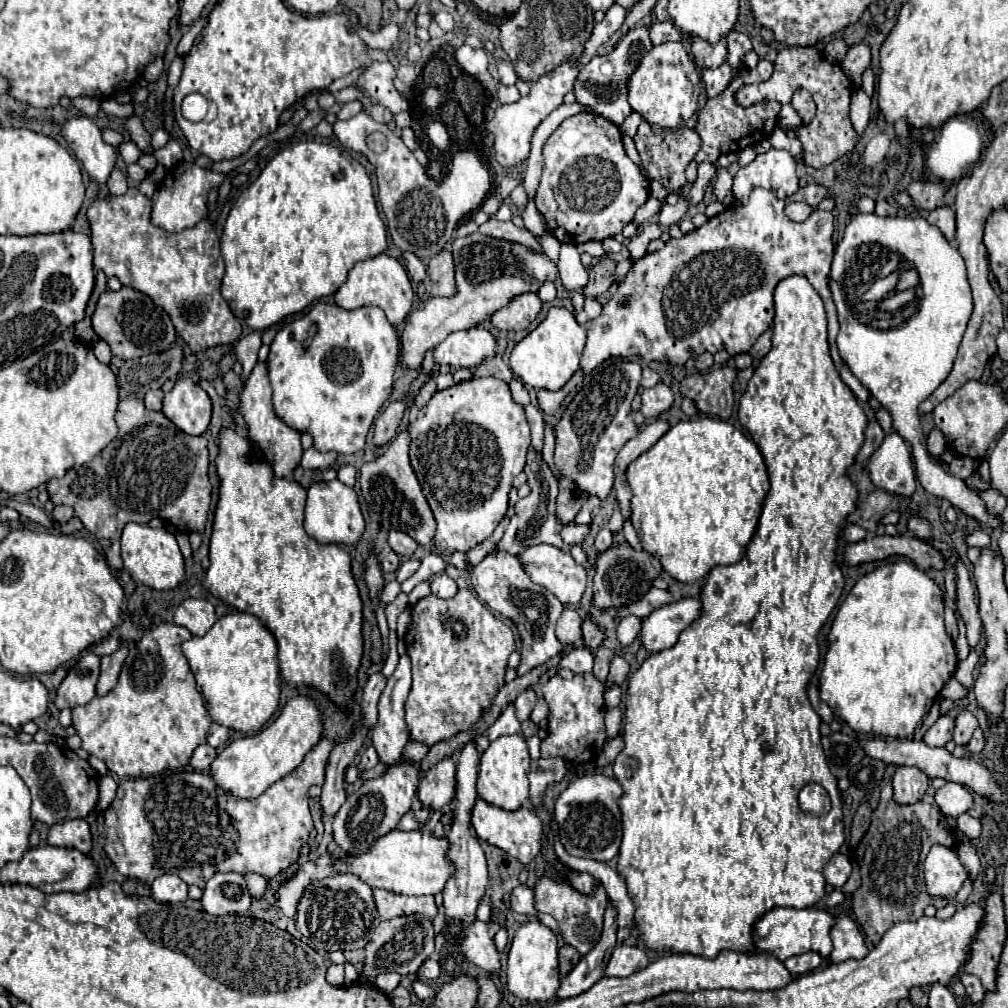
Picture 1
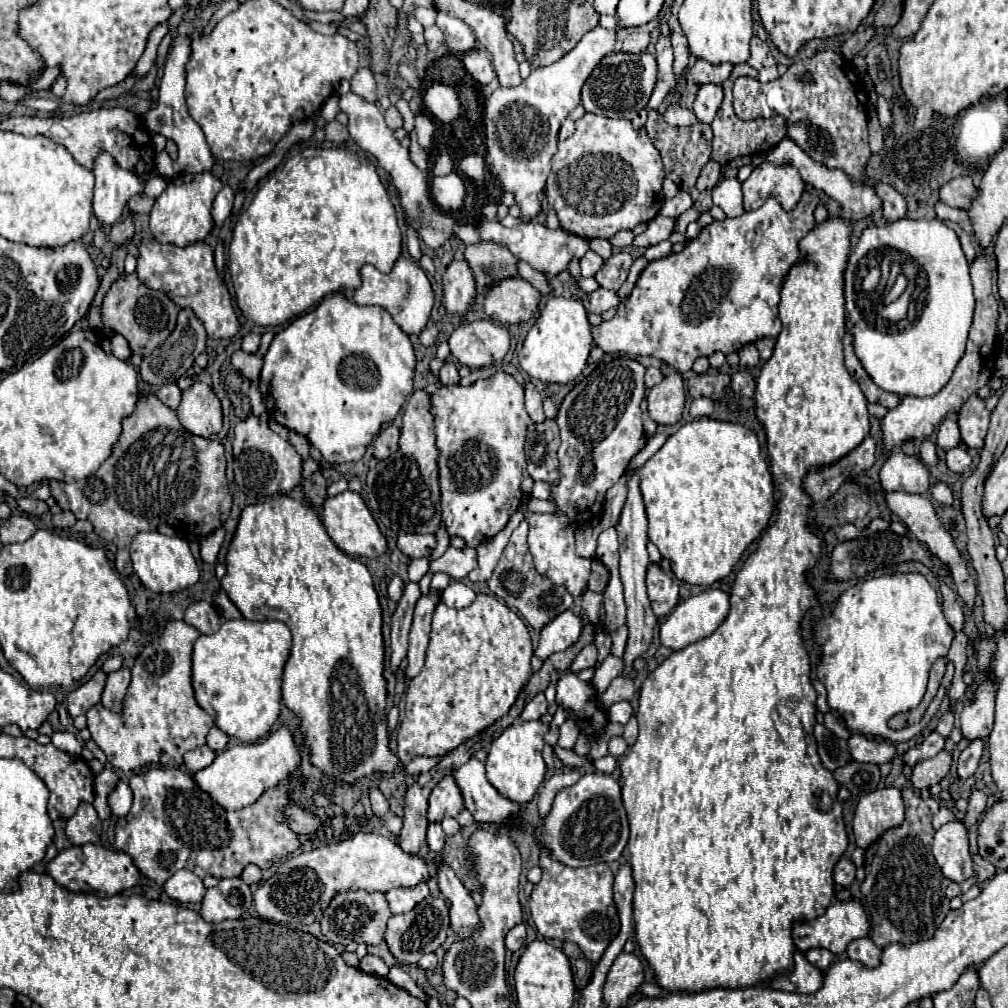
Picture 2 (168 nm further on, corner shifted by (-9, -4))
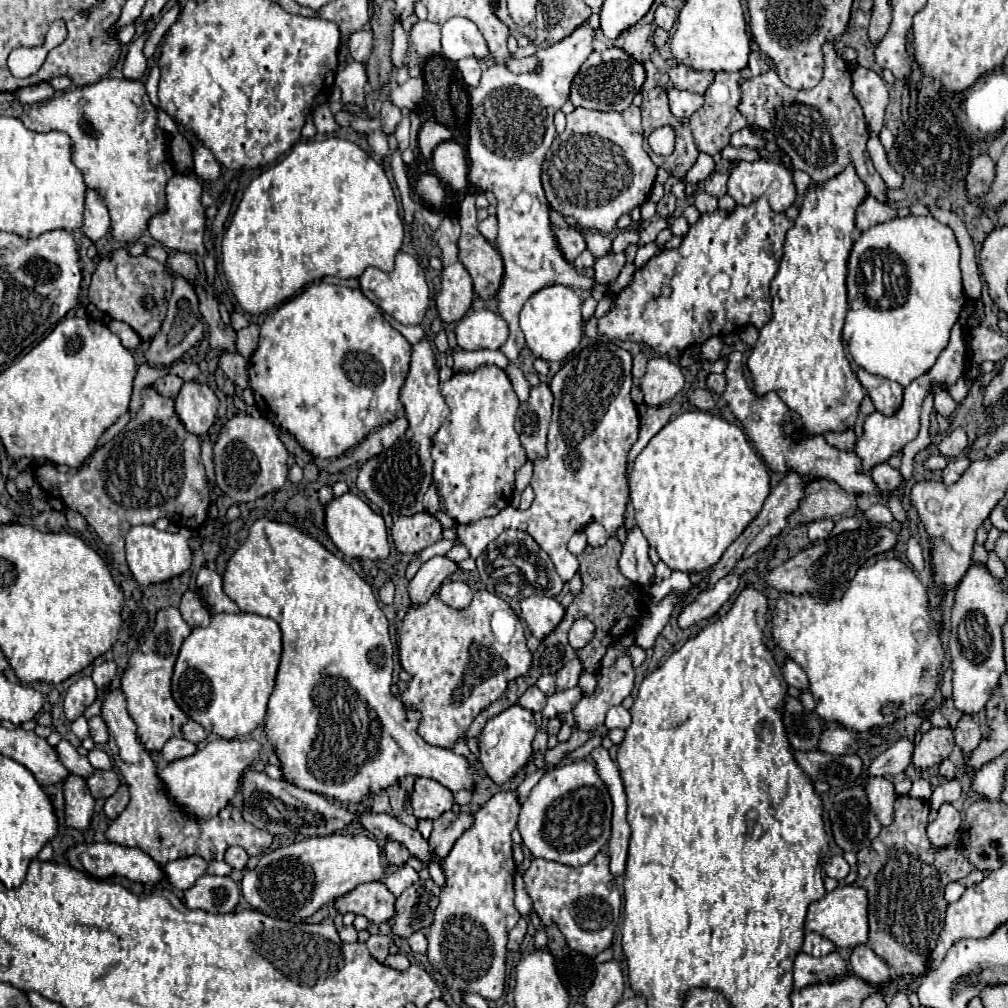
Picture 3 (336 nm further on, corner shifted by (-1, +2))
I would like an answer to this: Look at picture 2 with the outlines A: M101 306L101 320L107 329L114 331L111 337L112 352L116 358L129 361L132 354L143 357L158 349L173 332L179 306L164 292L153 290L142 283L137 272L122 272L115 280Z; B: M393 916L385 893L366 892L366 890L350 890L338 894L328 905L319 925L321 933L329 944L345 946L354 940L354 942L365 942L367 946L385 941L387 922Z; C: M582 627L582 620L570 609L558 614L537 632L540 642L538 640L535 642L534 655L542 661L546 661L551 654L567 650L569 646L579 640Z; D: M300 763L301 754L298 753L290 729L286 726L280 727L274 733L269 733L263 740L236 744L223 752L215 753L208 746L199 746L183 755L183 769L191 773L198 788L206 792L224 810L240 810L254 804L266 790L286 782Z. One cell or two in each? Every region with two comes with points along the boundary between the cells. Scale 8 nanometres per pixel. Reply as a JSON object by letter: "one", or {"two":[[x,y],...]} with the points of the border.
{"A":{"two":[[114,332],[119,333],[128,342],[129,348],[133,353]]},"B":"one","C":"one","D":{"two":[[217,753],[208,765],[191,773]]}}

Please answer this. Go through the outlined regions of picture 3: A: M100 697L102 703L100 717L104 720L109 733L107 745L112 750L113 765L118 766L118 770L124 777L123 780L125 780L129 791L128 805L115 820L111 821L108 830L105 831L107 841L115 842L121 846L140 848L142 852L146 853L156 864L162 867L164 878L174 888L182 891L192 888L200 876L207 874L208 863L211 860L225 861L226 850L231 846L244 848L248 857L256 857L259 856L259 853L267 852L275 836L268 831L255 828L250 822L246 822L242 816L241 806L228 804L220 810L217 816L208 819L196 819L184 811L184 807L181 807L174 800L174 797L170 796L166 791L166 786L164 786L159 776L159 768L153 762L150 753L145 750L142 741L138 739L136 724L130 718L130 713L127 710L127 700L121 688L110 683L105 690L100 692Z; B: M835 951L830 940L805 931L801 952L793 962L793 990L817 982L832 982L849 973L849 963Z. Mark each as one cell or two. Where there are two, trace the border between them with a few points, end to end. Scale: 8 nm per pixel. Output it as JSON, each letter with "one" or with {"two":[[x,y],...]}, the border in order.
{"A":{"two":[[207,863],[198,855],[187,855],[173,859],[163,867]]},"B":{"two":[[834,951],[818,956],[804,951],[801,952]]}}

